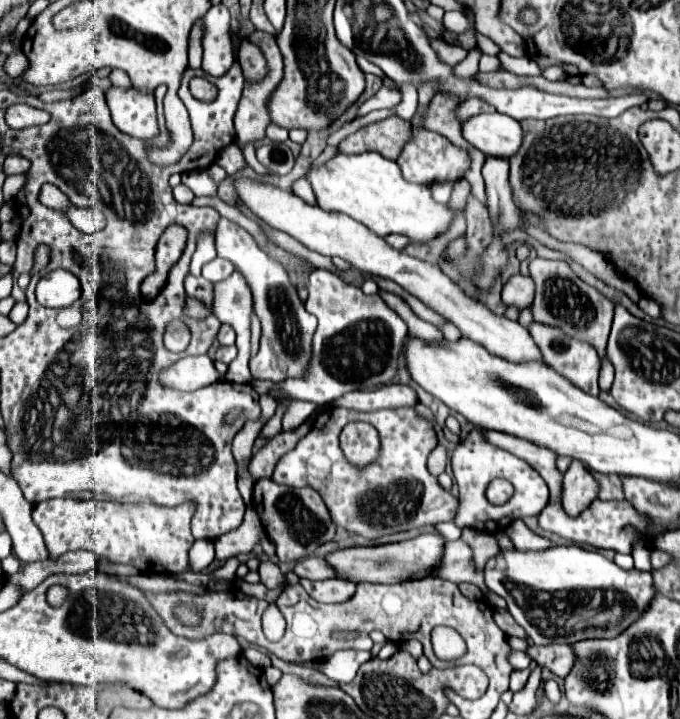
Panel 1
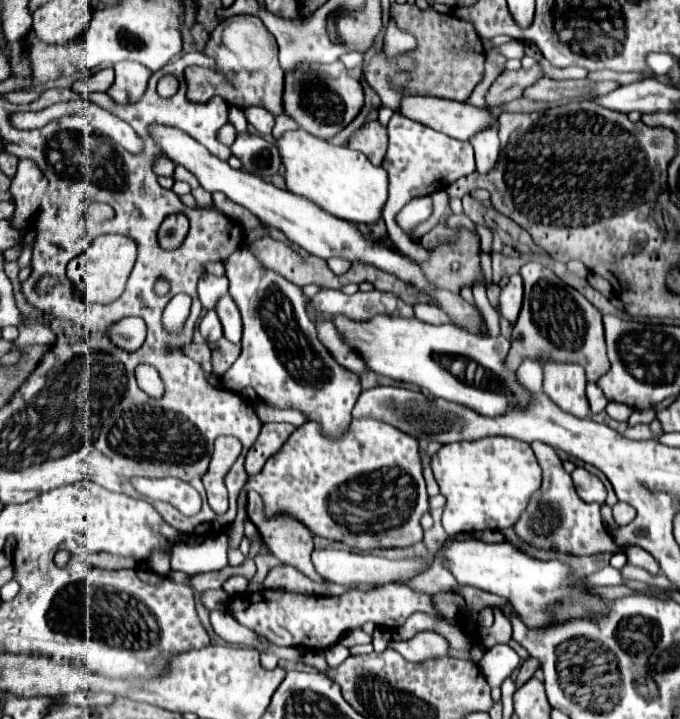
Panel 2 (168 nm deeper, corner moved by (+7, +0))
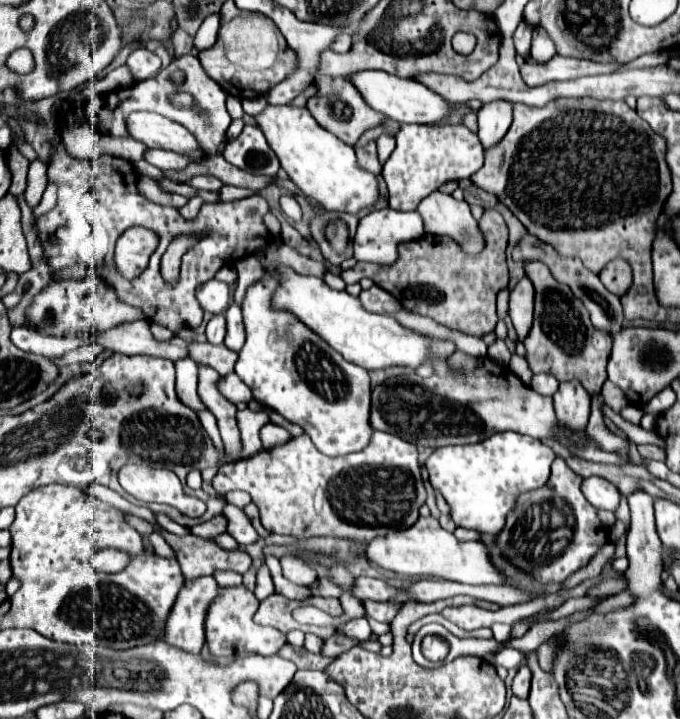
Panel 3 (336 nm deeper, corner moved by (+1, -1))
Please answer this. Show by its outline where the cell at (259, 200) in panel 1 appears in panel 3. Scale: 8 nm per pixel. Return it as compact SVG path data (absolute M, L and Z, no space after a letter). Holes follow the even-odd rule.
M132 112L126 118L128 136L146 144L148 148L174 150L190 156L190 162L204 160L204 150L196 138L178 122L172 122L154 112Z

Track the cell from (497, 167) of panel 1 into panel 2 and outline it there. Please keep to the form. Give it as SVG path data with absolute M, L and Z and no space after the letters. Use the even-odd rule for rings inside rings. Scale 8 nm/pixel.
M494 127L494 129L486 129L482 133L476 133L472 137L472 147L476 153L476 171L482 175L490 173L500 155L498 129Z

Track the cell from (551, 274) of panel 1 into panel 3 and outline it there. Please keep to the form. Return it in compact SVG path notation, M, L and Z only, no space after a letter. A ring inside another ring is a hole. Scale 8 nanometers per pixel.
M526 262L526 276L532 280L536 288L536 310L534 310L534 326L524 340L526 360L534 374L550 372L560 382L578 380L582 382L588 394L598 394L606 380L606 362L612 350L612 336L608 332L596 330L590 322L590 314L584 304L574 298L566 284L560 284L550 274L548 266L542 262Z

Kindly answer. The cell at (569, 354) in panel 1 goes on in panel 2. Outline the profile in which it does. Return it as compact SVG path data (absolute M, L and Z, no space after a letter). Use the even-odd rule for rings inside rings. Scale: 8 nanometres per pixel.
M540 357L544 371L544 393L566 413L588 417L590 405L586 399L586 373L582 365L558 363L552 357Z

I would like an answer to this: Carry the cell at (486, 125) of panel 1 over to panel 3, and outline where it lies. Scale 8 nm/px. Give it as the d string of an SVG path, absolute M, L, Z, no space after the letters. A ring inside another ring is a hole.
M362 70L358 74L350 74L350 82L372 110L382 112L400 124L434 124L448 114L448 102L412 78L398 78L382 70Z

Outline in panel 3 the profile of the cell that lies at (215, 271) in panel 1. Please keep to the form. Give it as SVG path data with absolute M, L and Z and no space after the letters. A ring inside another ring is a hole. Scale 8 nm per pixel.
M208 280L196 290L196 300L200 302L202 310L214 315L220 314L228 306L228 296L228 284L218 280Z

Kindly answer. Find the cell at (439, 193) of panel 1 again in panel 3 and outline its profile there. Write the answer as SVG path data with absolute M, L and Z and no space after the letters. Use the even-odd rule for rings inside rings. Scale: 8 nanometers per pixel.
M390 208L374 210L360 218L358 232L354 236L354 258L374 264L394 264L398 260L398 244L424 236L422 218L414 212L396 212Z

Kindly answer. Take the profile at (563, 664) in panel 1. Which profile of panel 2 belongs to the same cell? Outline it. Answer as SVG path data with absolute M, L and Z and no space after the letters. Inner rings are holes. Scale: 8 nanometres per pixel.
M530 657L530 659L526 659L524 663L522 663L522 667L520 667L520 673L518 673L518 687L522 685L522 683L526 683L536 671L540 669L540 661L536 661L534 657Z

